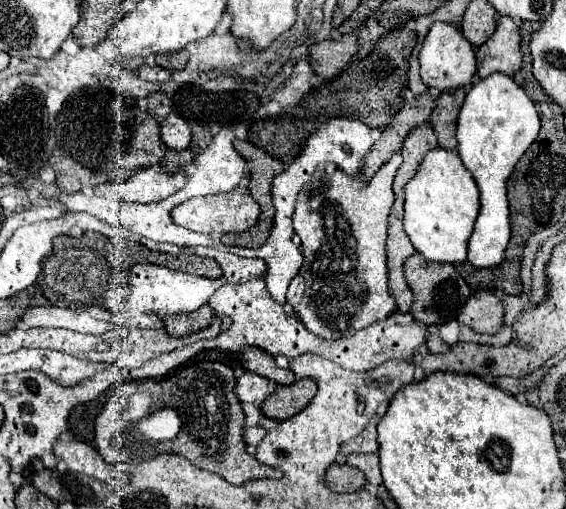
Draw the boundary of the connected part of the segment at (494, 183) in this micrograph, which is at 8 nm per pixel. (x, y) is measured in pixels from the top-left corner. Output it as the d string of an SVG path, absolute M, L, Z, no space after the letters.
M492 74L472 84L458 114L458 154L480 188L480 214L468 244L468 262L478 268L496 268L504 262L510 242L510 210L506 182L518 160L540 132L540 116L526 92L506 74Z

